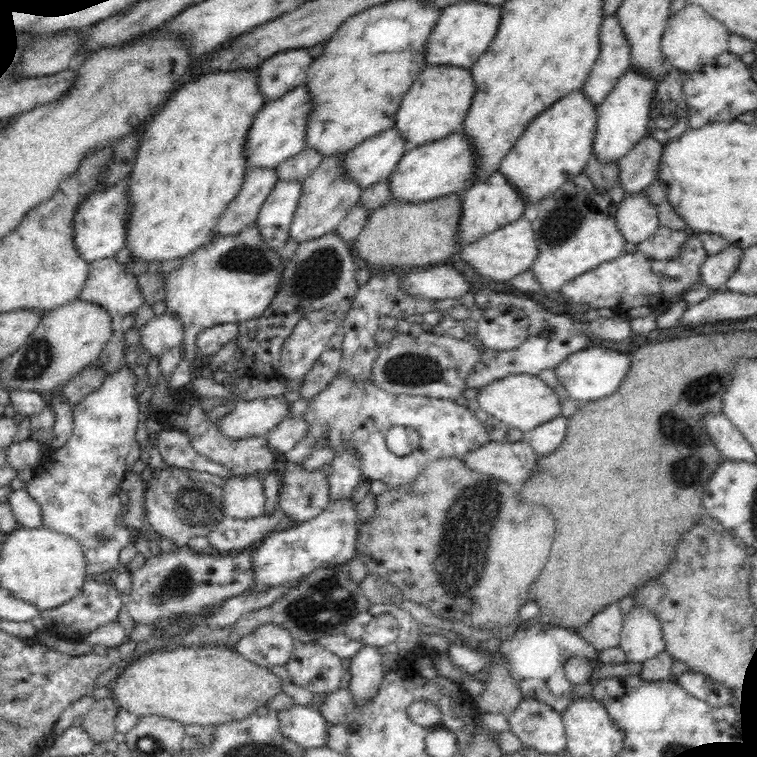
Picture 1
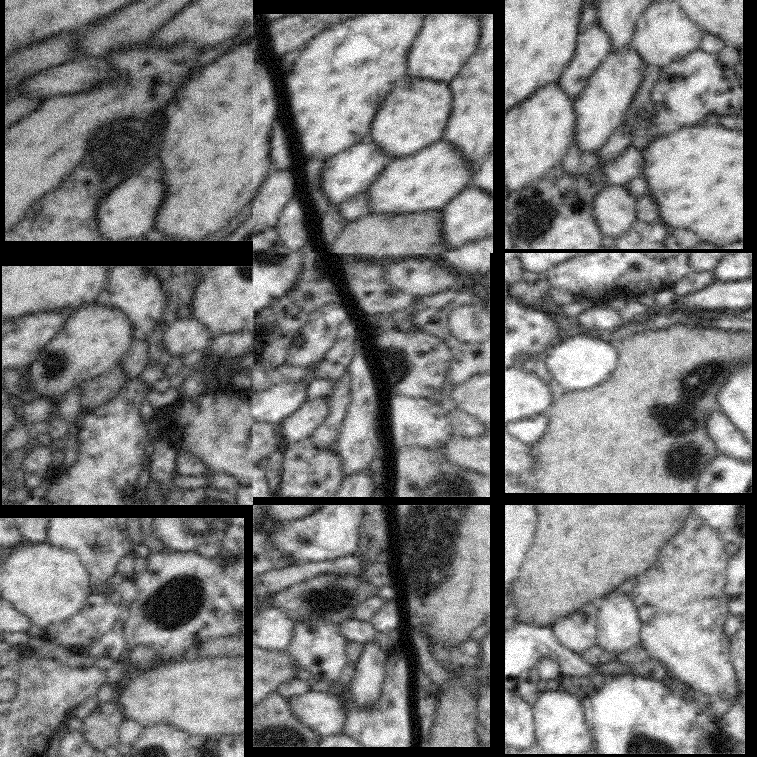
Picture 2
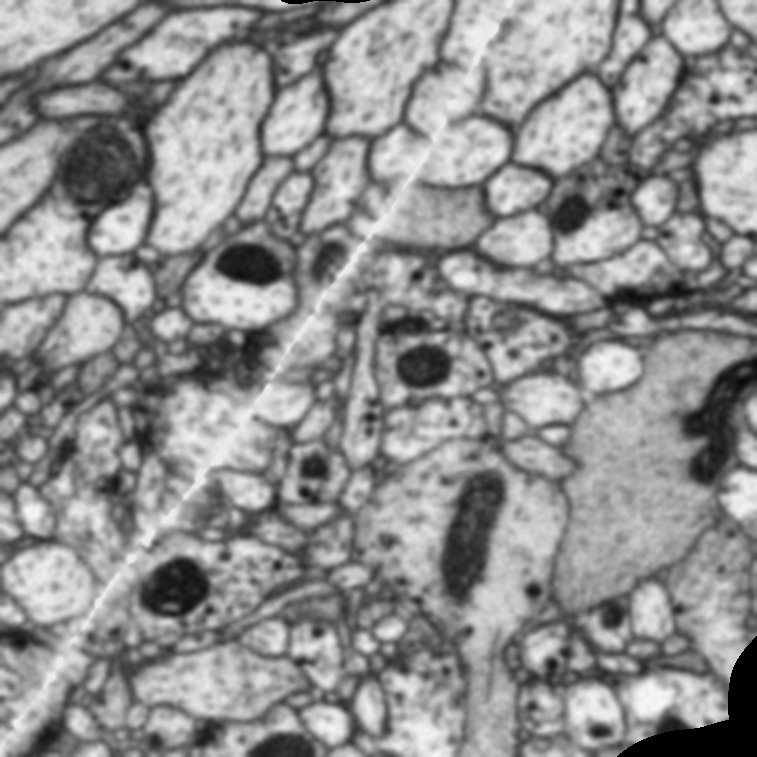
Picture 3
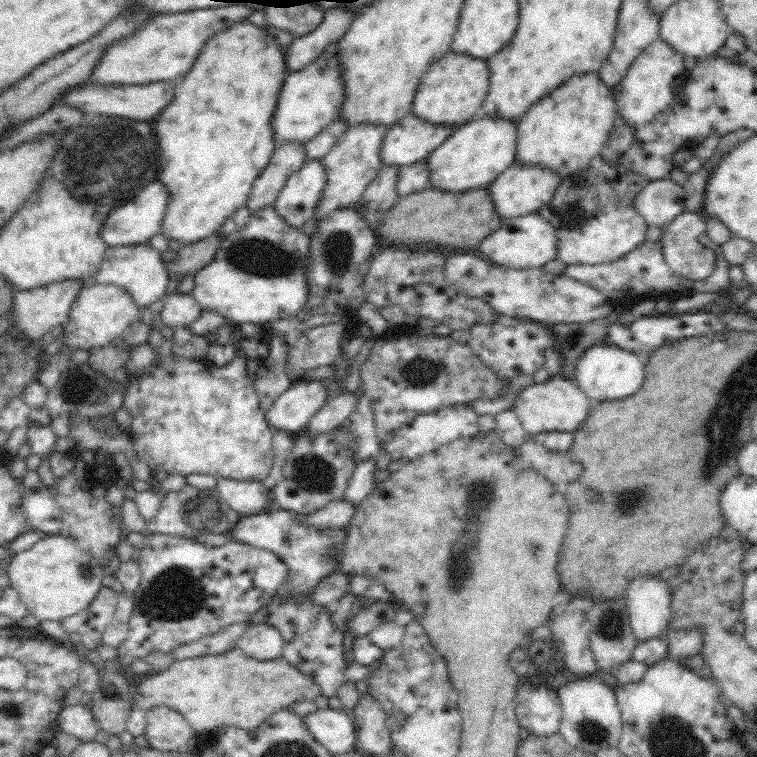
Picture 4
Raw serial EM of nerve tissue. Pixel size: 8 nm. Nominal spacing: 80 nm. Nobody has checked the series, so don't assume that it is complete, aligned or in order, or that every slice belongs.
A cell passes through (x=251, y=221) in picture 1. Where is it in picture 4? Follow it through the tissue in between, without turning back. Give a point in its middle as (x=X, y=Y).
(x=288, y=157)

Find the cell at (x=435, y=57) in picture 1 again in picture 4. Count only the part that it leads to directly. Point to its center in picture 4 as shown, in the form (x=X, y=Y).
(x=490, y=15)

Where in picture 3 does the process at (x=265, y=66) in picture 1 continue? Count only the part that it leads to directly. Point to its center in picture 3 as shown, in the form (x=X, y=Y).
(x=295, y=59)

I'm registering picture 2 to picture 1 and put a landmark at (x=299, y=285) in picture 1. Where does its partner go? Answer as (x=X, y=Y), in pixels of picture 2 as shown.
(x=310, y=272)

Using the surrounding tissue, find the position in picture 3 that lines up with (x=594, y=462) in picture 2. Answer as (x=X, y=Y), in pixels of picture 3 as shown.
(x=613, y=466)

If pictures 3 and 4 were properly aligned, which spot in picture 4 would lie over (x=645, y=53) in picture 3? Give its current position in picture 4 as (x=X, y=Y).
(x=641, y=59)

